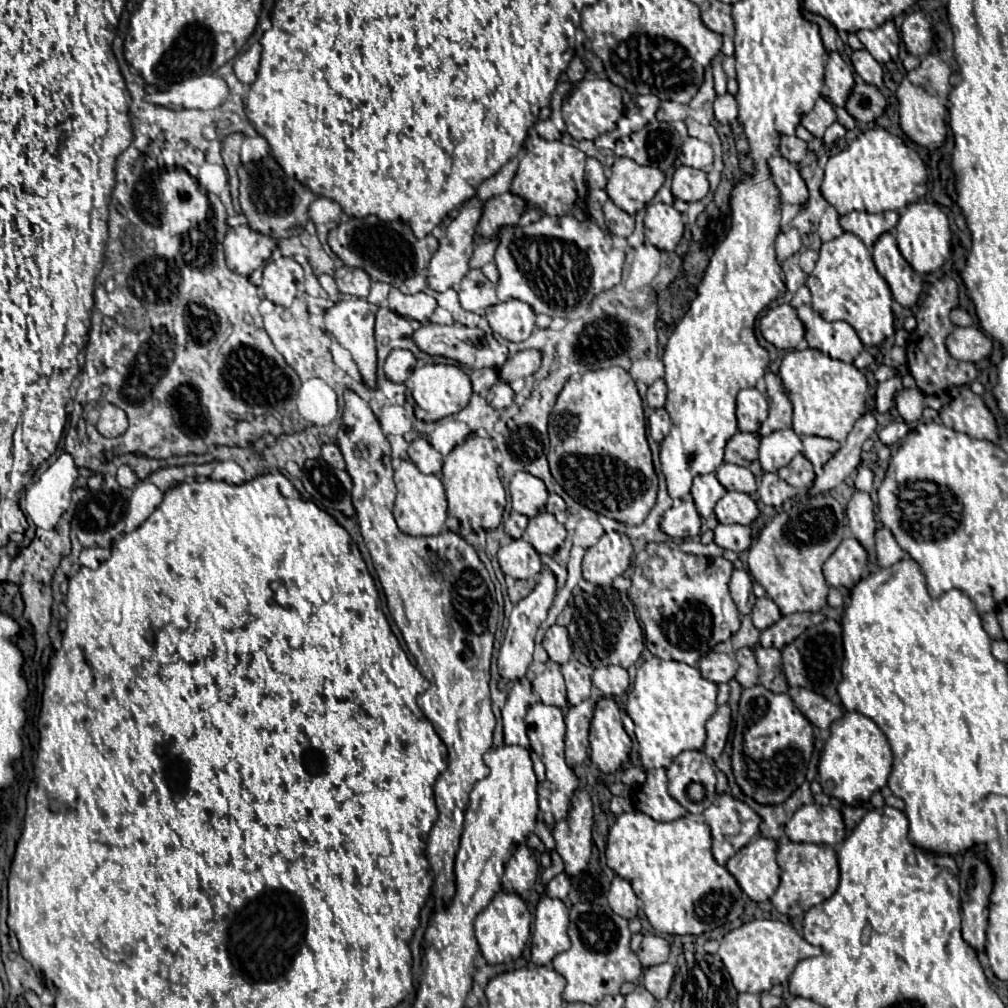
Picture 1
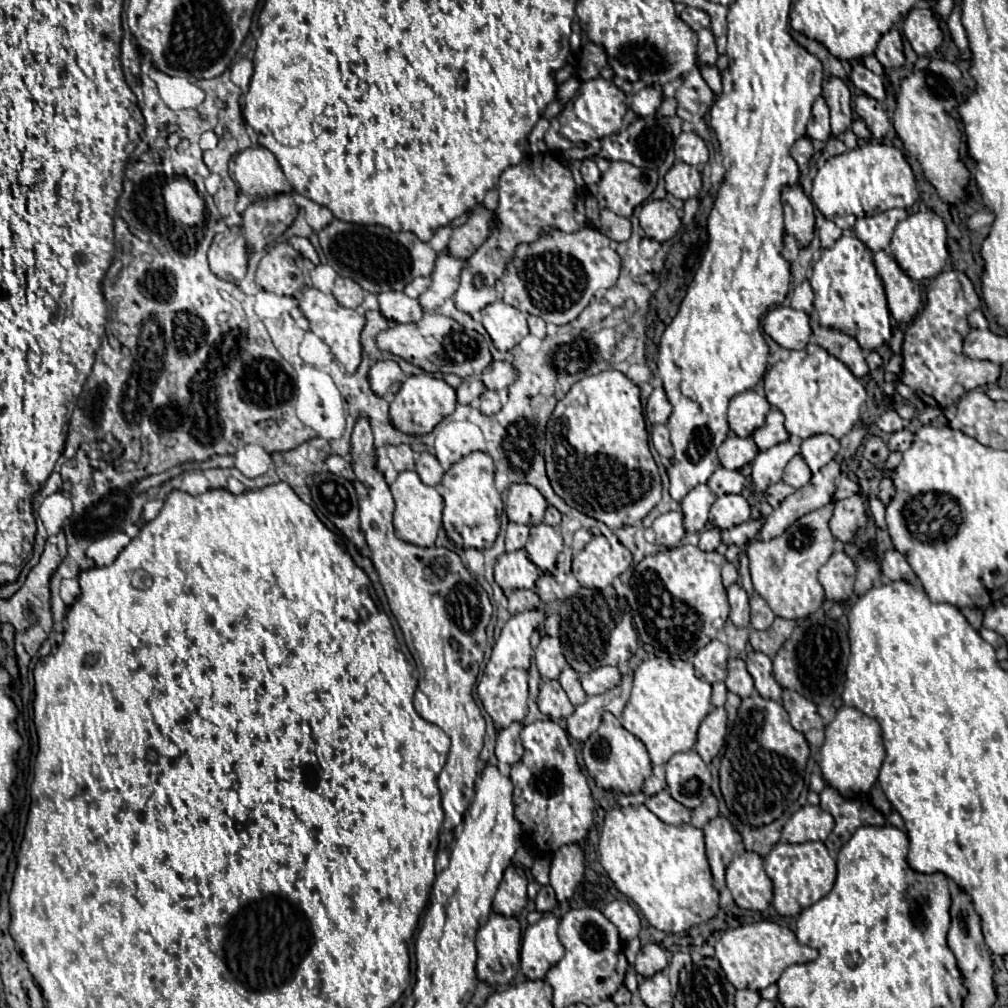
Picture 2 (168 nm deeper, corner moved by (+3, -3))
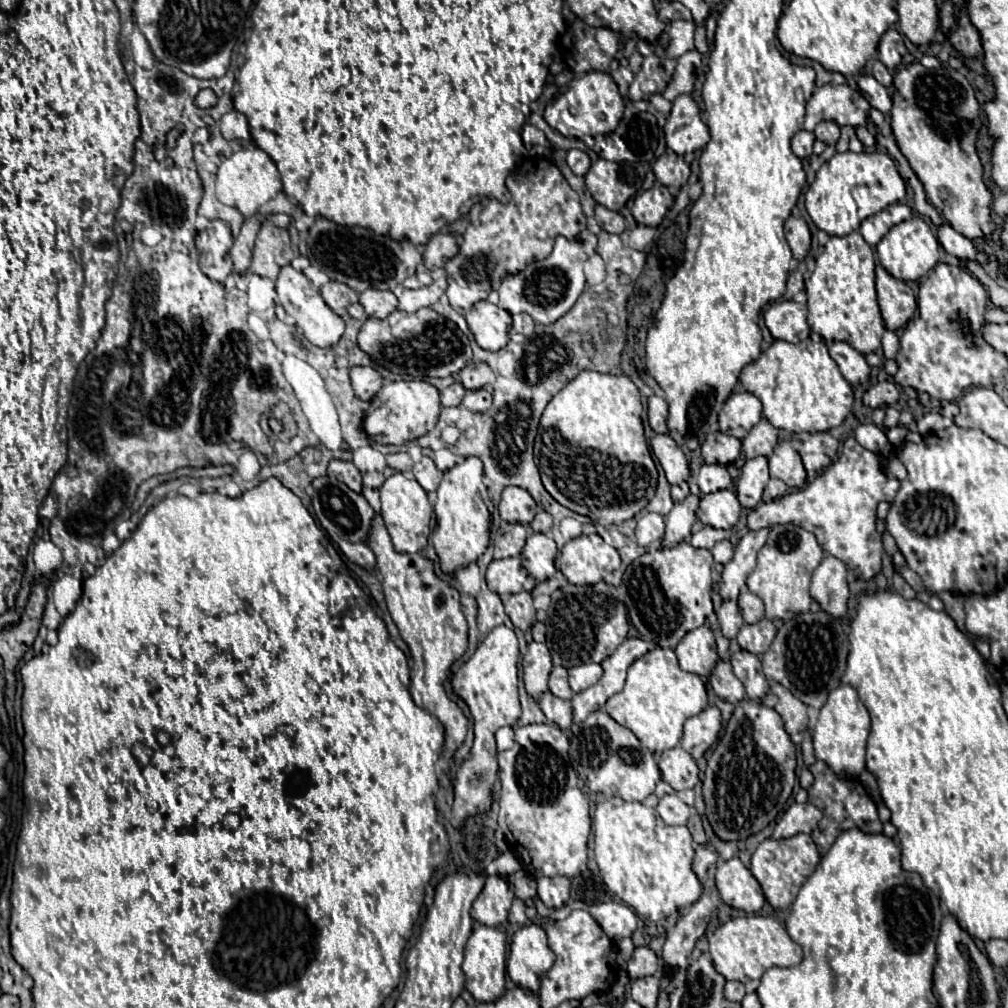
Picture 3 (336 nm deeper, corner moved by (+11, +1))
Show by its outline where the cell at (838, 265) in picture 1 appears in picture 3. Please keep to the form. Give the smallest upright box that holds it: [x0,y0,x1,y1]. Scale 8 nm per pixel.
[806,231,886,355]

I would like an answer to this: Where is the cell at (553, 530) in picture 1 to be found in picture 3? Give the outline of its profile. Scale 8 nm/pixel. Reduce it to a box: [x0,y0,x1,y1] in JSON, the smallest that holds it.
[522,533,558,581]

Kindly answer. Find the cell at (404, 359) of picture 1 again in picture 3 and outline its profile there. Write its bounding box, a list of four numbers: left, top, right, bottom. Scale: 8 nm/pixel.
[350,367,382,401]

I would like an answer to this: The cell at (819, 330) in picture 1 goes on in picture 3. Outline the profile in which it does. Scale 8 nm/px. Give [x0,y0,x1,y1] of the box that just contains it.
[828,343,870,385]

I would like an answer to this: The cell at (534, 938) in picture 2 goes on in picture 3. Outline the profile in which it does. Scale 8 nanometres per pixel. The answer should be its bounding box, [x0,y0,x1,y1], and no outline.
[508,925,554,995]

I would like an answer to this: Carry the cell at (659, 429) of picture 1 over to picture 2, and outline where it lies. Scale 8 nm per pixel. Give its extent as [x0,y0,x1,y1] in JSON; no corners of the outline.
[652,425,672,459]

